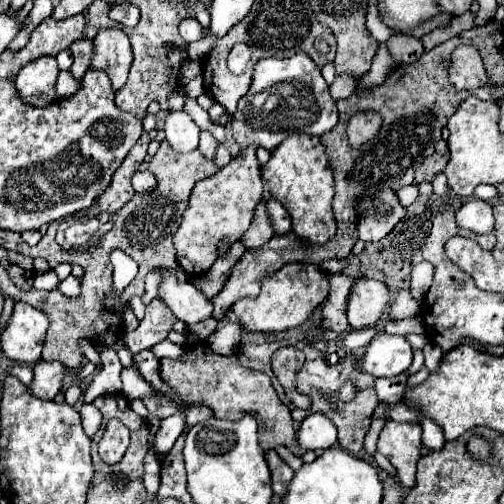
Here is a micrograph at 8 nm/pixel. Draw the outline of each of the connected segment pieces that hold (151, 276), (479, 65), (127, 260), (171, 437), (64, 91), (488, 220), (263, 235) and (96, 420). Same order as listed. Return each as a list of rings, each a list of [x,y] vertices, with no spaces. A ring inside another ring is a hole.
[[[149,272],[149,274],[147,274],[147,280],[145,280],[145,294],[141,296],[141,300],[143,300],[145,304],[149,304],[149,302],[157,296],[159,280],[161,280],[161,272]]]
[[[473,44],[459,46],[457,50],[453,50],[449,82],[457,90],[473,90],[489,84],[483,70],[483,60],[479,56],[479,50]]]
[[[114,250],[111,254],[113,262],[113,284],[111,290],[115,296],[121,296],[123,290],[131,284],[131,280],[137,276],[137,264],[121,250]]]
[[[173,414],[173,416],[165,418],[165,420],[161,420],[159,430],[157,430],[155,438],[153,438],[153,450],[155,450],[157,460],[161,460],[161,458],[165,458],[169,454],[175,440],[183,432],[183,428],[185,428],[185,414]]]
[[[61,72],[57,78],[57,96],[65,98],[73,96],[75,92],[77,92],[77,80],[69,72]]]
[[[471,200],[457,210],[457,224],[469,228],[477,234],[487,234],[493,230],[491,204],[485,200]]]
[[[263,200],[257,206],[255,218],[253,218],[249,230],[245,232],[245,238],[241,238],[241,242],[247,248],[257,248],[257,246],[263,246],[271,236],[273,236],[273,228],[271,228],[271,220],[269,220],[269,216],[265,212],[265,200]]]
[[[83,402],[81,416],[83,416],[83,430],[85,430],[85,434],[89,438],[93,438],[97,434],[97,430],[99,430],[99,424],[101,424],[101,412],[93,404]]]

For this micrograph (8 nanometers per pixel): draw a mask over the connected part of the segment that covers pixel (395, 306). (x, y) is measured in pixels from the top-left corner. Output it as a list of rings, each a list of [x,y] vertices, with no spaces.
[[[403,290],[397,294],[397,298],[393,300],[393,304],[387,310],[387,318],[391,322],[399,322],[405,318],[413,318],[419,310],[419,302],[415,298],[411,298],[409,290]]]

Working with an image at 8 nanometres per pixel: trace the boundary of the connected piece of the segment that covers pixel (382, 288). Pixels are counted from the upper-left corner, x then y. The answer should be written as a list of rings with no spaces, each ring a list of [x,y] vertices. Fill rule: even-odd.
[[[357,278],[347,298],[347,320],[353,330],[375,326],[389,304],[389,290],[383,282]]]

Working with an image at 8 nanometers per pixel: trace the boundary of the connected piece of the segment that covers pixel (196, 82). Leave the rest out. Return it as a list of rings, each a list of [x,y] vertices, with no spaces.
[[[202,74],[198,75],[196,78],[192,79],[188,85],[184,88],[185,96],[190,98],[197,98],[204,92],[204,84],[203,84],[203,76]]]

